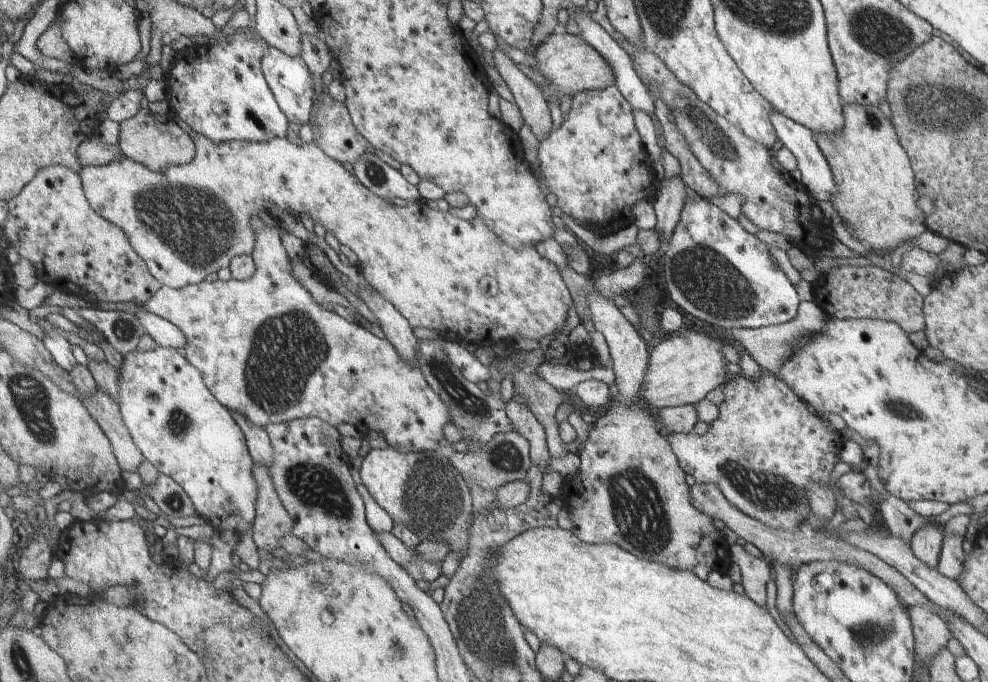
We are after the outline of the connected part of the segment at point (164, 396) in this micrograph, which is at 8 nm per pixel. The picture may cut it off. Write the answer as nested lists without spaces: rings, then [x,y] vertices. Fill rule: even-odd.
[[[157,345],[153,350],[134,350],[123,355],[117,373],[122,418],[144,458],[184,488],[196,513],[216,531],[235,532],[239,538],[243,536],[257,517],[258,484],[252,476],[251,454],[244,442],[244,431],[230,412],[226,414],[226,408],[206,386],[201,371],[176,348]]]

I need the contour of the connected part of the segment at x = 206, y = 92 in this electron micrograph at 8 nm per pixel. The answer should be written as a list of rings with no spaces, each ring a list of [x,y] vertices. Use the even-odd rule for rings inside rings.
[[[233,34],[218,46],[195,45],[177,54],[175,71],[167,76],[166,92],[172,114],[182,118],[198,134],[204,134],[212,142],[268,142],[272,138],[286,137],[288,118],[274,98],[264,71],[261,58],[267,45],[246,34]]]

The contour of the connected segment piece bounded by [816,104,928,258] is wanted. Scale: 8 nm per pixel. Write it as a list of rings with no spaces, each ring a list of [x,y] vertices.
[[[844,104],[843,114],[844,126],[840,134],[816,135],[818,146],[832,170],[834,182],[838,187],[838,192],[830,198],[830,202],[852,236],[868,250],[886,251],[888,258],[889,253],[898,248],[899,244],[919,238],[928,230],[925,224],[926,216],[922,208],[918,208],[915,172],[910,167],[908,154],[898,142],[897,131],[893,129],[892,121],[881,118],[879,126],[874,124],[869,118],[870,109],[860,104]]]

